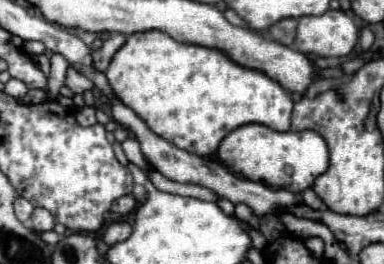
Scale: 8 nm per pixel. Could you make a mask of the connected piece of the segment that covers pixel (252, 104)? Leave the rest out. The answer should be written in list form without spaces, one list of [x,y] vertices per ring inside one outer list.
[[[145,31],[129,35],[127,43],[115,53],[115,59],[111,59],[111,65],[105,73],[115,95],[119,95],[119,99],[127,107],[131,107],[151,127],[151,131],[177,145],[179,149],[201,157],[213,155],[219,143],[241,125],[259,123],[275,131],[289,131],[291,127],[293,99],[279,83],[269,79],[265,73],[245,69],[233,63],[221,51],[177,43],[163,31]]]

